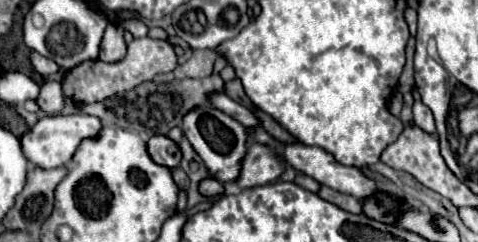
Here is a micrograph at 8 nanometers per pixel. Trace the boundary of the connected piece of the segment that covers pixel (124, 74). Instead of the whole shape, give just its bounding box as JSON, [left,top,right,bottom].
[63,36,177,102]

